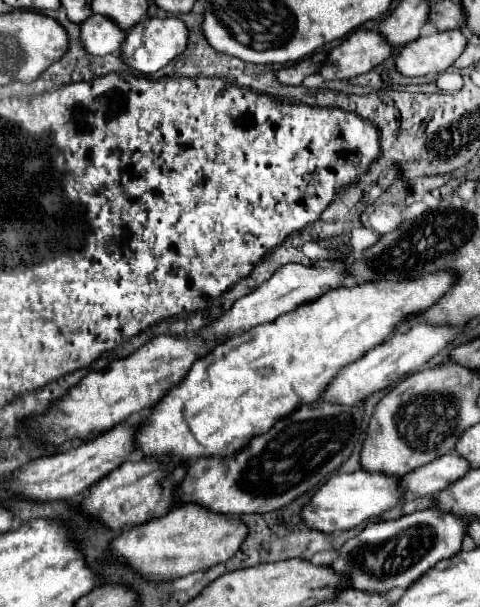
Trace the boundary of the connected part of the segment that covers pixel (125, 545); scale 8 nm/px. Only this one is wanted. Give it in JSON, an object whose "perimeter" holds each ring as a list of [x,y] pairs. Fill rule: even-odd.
{"perimeter":[[[180,504],[166,516],[124,532],[112,542],[112,546],[114,554],[126,558],[134,570],[140,570],[148,580],[158,582],[170,578],[176,580],[226,562],[238,552],[246,534],[246,524],[238,518],[228,514],[210,514],[210,510],[202,510],[202,506]]]}

